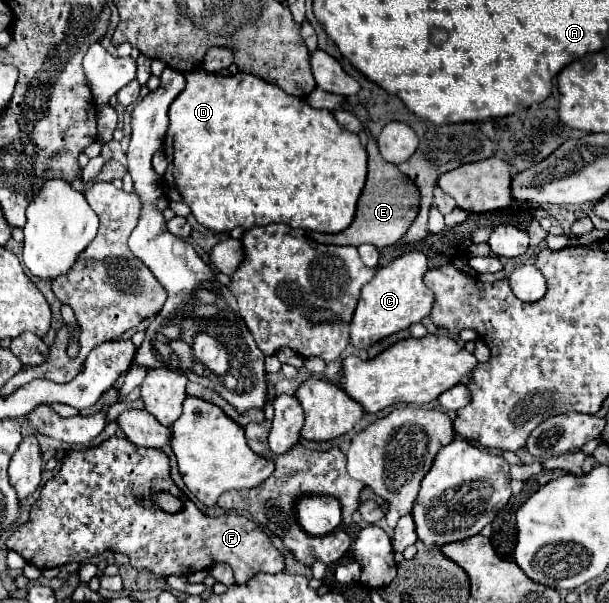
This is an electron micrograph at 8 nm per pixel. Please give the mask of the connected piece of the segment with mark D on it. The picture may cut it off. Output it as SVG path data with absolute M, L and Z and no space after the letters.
M197 69L197 71L187 73L185 77L187 77L187 87L177 95L177 99L169 107L171 123L169 123L163 149L171 163L171 175L177 185L179 195L183 197L183 203L191 207L191 213L203 227L213 229L213 231L231 231L233 227L253 229L253 227L263 227L269 223L285 223L289 227L297 227L297 229L301 227L307 231L339 233L351 225L355 217L355 209L357 209L357 199L367 179L367 151L359 143L359 137L355 133L347 133L347 129L343 129L329 111L313 109L305 99L287 95L283 89L275 87L273 83L257 79L249 73L237 73L231 77L223 77L223 75L209 75L209 73L203 73L203 69Z

